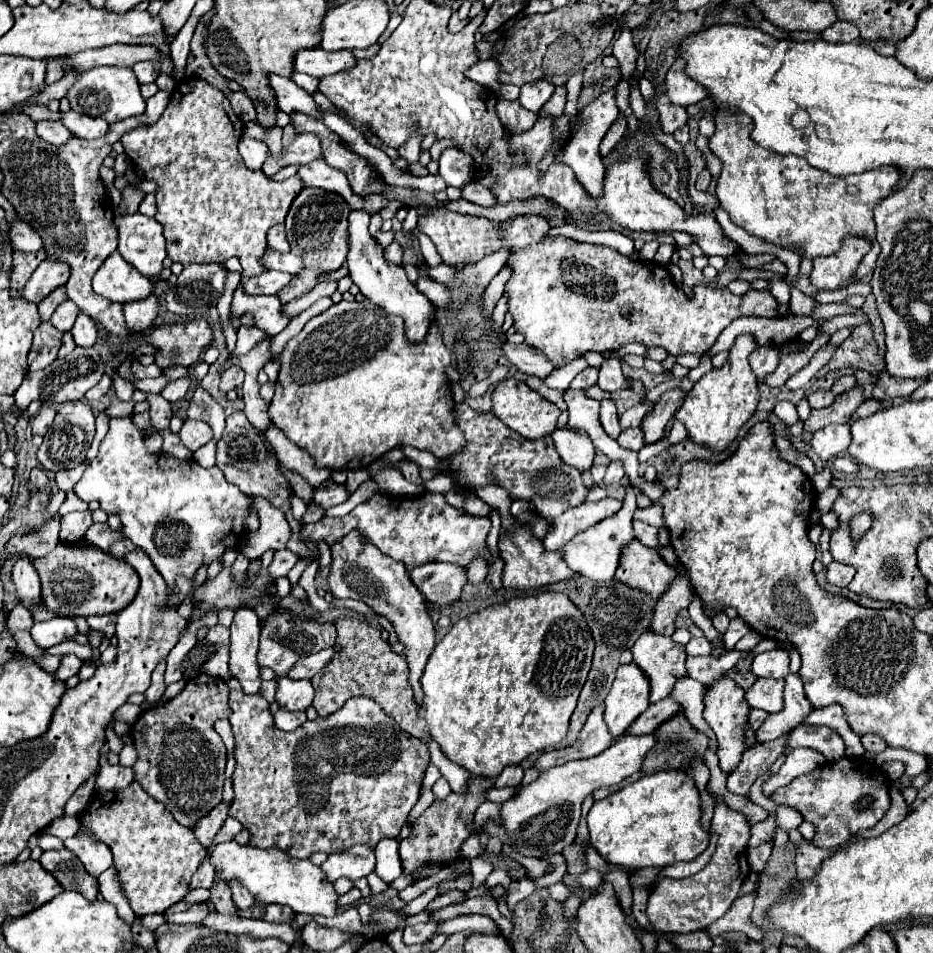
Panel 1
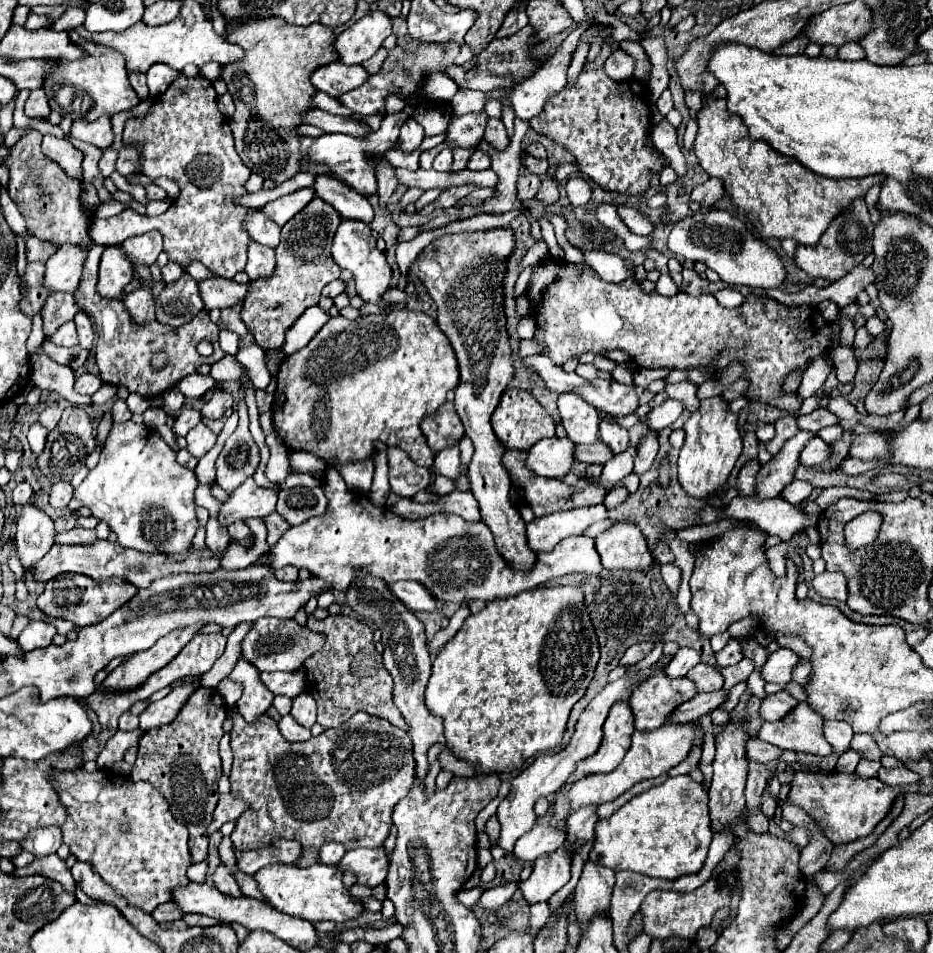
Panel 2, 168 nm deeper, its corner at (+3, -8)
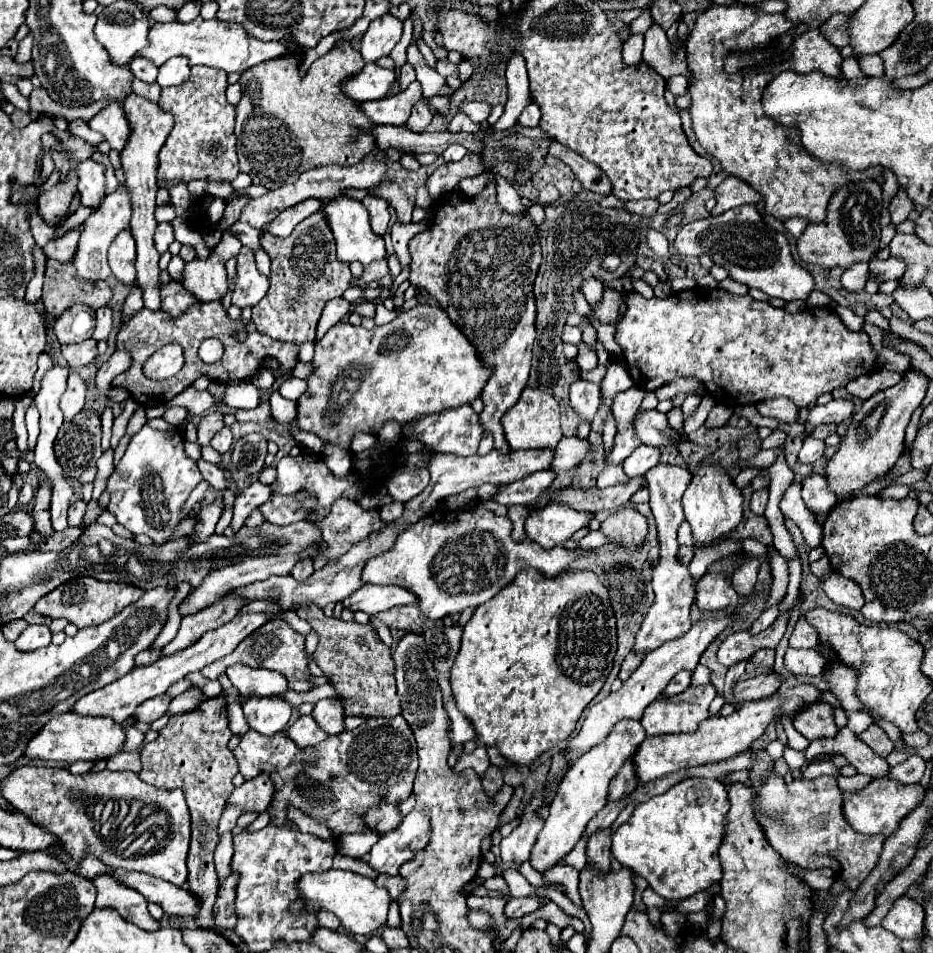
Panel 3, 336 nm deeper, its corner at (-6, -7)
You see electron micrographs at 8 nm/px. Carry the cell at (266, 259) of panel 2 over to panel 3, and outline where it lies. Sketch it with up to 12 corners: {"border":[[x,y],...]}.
{"border":[[235,222],[231,230],[243,246],[261,248],[261,234],[255,228]]}

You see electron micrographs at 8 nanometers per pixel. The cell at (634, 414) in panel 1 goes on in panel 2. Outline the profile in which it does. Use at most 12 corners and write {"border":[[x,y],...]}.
{"border":[[676,399],[652,409],[648,421],[654,429],[670,427],[684,411]]}

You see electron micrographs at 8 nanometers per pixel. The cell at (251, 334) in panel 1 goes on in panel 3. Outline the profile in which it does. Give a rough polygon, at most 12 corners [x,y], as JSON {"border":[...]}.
{"border":[[325,212],[285,238],[261,234],[271,258],[257,332],[313,342],[325,302],[353,280]]}

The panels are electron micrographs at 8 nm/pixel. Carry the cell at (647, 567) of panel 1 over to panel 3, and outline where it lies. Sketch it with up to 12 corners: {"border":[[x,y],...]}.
{"border":[[635,508],[611,514],[599,528],[609,544],[635,554],[647,518]]}

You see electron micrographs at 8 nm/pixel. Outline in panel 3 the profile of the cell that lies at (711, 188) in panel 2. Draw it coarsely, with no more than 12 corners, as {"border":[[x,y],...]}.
{"border":[[729,176],[715,188],[713,216],[761,196],[747,182]]}

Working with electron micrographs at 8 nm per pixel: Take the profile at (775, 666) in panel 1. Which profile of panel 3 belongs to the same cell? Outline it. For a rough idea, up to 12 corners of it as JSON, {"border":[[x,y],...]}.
{"border":[[787,648],[785,668],[793,676],[819,676],[825,658],[815,650]]}

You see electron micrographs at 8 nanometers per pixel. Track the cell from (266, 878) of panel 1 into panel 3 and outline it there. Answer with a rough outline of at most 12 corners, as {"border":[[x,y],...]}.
{"border":[[355,872],[305,874],[299,898],[335,914],[349,934],[387,922],[385,888]]}

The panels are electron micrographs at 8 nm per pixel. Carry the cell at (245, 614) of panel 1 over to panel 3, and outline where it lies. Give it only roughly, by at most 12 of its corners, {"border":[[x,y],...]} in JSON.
{"border":[[251,696],[243,704],[247,724],[275,734],[291,718],[279,696]]}

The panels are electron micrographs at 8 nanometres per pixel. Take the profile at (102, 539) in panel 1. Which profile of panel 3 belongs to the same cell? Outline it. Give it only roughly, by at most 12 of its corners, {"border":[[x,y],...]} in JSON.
{"border":[[67,526],[55,532],[37,550],[63,550],[71,546],[87,526]]}

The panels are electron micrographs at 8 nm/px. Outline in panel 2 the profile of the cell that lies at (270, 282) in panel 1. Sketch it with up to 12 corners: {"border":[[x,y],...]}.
{"border":[[222,277],[198,281],[206,309],[232,307],[248,285]]}

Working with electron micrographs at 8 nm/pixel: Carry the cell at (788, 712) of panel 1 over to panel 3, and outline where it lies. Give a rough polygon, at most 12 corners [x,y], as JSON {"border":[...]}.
{"border":[[839,728],[811,740],[809,762],[825,752],[843,754],[859,774],[883,778],[889,764],[857,734]]}

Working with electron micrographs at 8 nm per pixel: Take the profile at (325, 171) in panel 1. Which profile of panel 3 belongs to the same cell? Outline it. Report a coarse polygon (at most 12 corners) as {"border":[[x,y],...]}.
{"border":[[365,196],[375,234],[385,234],[389,206],[383,198]]}

